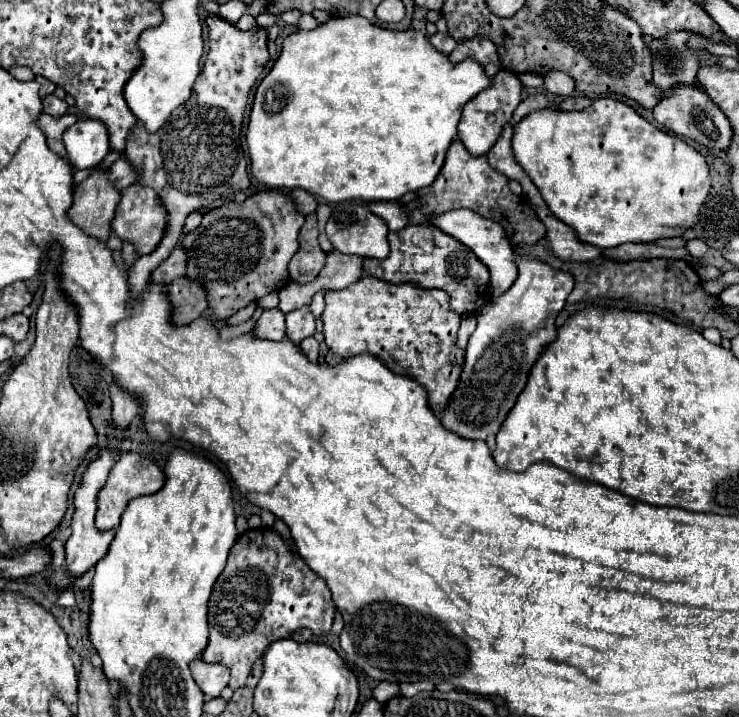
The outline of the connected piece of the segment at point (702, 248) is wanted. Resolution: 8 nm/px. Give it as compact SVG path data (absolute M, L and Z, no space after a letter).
M693 239L687 242L686 248L694 258L700 259L706 254L709 247L701 239Z

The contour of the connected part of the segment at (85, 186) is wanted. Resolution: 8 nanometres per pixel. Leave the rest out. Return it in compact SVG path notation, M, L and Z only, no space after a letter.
M96 169L76 185L70 219L80 229L88 231L88 235L108 241L110 223L120 197L122 191L110 183L106 169Z

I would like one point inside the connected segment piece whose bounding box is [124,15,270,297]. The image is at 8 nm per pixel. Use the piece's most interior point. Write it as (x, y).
(195, 159)

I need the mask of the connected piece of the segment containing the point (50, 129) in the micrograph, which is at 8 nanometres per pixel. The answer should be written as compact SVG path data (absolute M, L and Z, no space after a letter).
M46 113L40 115L38 125L40 125L40 129L44 131L44 135L46 135L46 139L48 139L48 147L50 147L54 153L58 153L60 157L66 157L66 147L64 147L64 141L62 141L62 133L64 133L70 125L74 125L76 121L78 121L78 117L72 115L72 113L66 113L66 115L62 115L62 117L50 117L50 115L46 115Z

